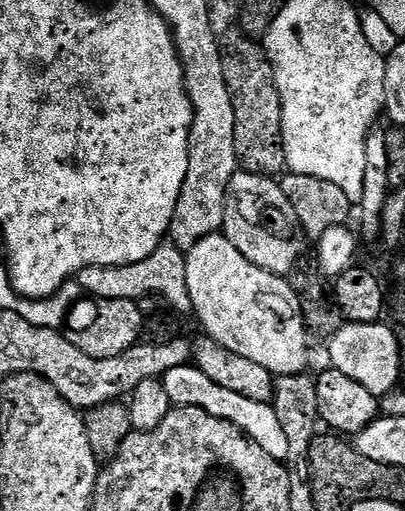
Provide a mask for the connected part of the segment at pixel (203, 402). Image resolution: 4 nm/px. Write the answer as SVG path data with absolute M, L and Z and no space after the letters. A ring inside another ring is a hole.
M186 365L179 369L171 369L165 376L163 382L167 389L167 397L171 397L174 407L194 407L211 413L211 417L219 417L236 427L248 437L254 439L259 449L271 453L271 457L285 461L290 458L287 449L287 436L283 434L283 425L279 425L279 417L275 413L272 402L260 403L251 401L238 393L231 393L211 381L207 374L200 371L194 365Z

